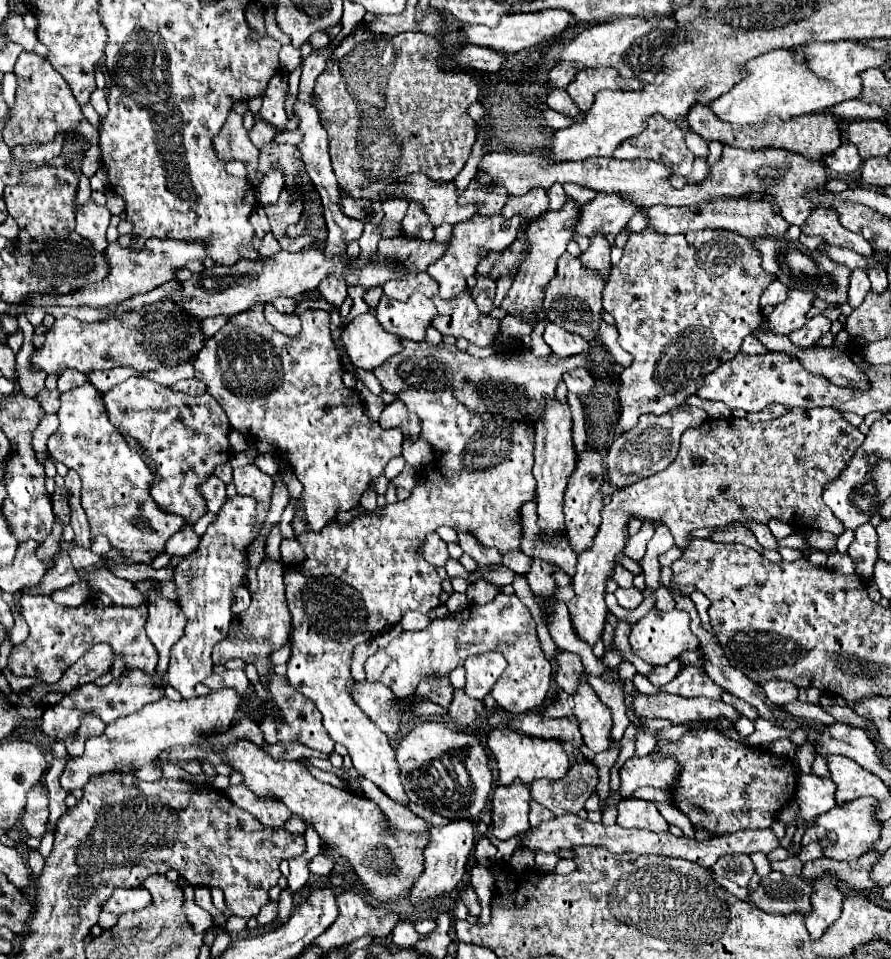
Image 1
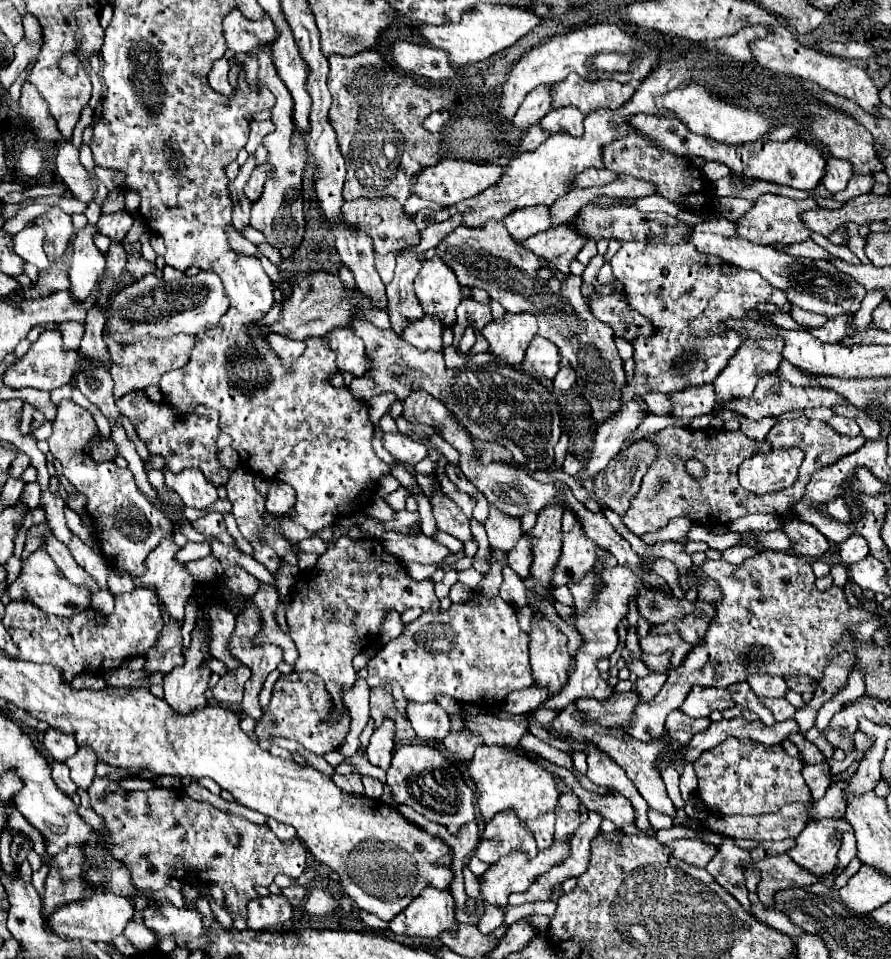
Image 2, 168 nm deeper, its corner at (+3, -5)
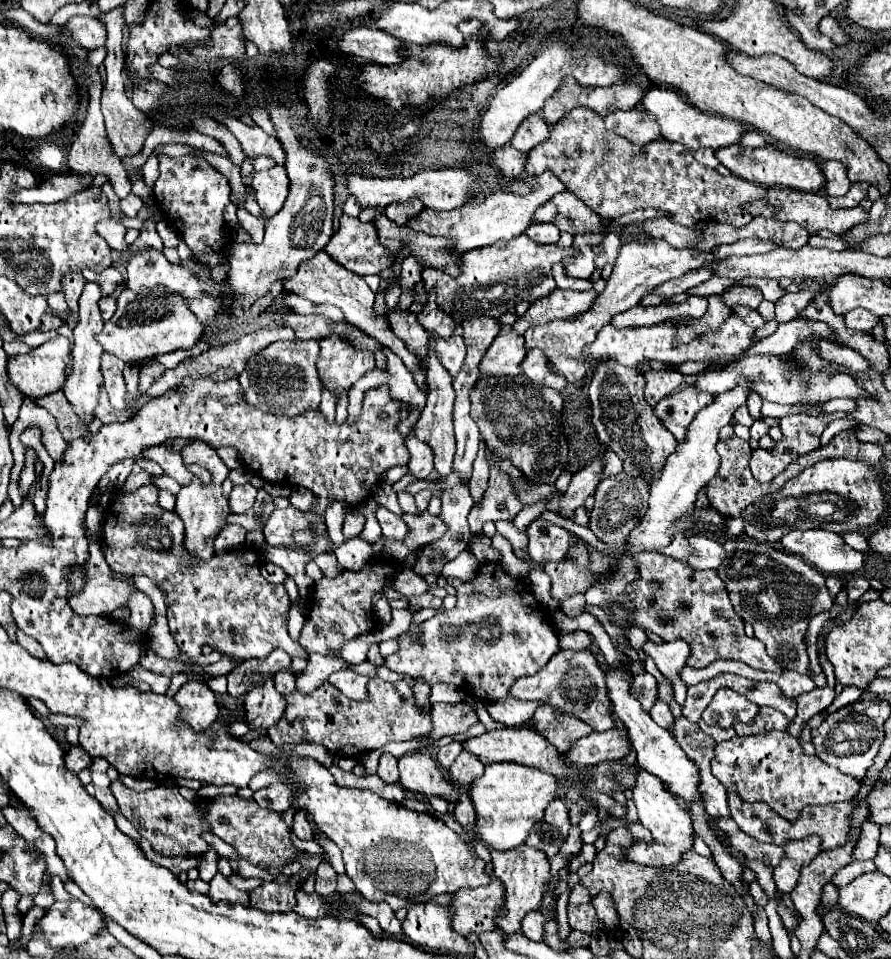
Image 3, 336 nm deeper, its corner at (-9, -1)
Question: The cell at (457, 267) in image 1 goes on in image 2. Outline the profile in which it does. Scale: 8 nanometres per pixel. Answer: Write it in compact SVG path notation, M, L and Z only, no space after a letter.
M440 257L424 261L414 281L414 291L424 313L436 315L444 325L454 325L456 307L462 301L460 283L454 271L440 261Z

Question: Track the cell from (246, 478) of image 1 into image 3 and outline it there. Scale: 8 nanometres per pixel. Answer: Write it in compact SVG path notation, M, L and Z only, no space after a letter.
M250 483L232 487L228 499L230 499L230 509L232 509L232 513L244 513L246 509L250 509L250 507L254 505L256 489L254 489Z

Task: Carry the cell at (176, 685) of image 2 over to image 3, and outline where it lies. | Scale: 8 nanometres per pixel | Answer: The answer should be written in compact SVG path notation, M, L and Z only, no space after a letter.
M184 683L174 695L174 701L180 705L180 721L190 725L194 731L208 729L218 717L216 697L206 683Z

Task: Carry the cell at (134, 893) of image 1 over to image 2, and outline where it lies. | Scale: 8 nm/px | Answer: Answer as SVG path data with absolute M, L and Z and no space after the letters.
M96 891L96 893L92 893L90 899L68 903L68 905L60 907L54 915L50 915L48 921L60 937L110 943L116 935L120 935L124 931L124 927L132 919L132 915L134 915L134 903L132 901L128 901L126 897L116 897L114 893Z

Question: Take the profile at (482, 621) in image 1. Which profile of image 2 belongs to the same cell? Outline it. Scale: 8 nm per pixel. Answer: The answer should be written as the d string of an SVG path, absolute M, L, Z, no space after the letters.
M480 593L466 603L454 603L442 615L418 617L416 621L408 623L400 637L386 643L378 655L368 661L368 675L398 681L408 701L426 703L438 695L448 695L456 701L478 703L482 707L492 707L504 701L508 693L536 685L532 667L528 663L528 633L520 629L514 607L504 603L500 597L488 599Z

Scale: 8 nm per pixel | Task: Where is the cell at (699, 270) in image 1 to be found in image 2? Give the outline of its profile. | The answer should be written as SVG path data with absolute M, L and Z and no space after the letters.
M638 241L622 243L620 251L610 259L614 277L624 283L628 305L634 311L638 311L640 315L648 317L652 321L652 325L656 325L656 333L652 333L652 337L638 337L636 341L630 341L634 347L636 367L634 367L632 379L628 379L628 385L624 385L624 405L620 407L620 411L616 411L608 421L604 421L598 427L598 433L594 439L596 445L594 445L590 463L586 465L586 471L582 473L582 479L592 479L598 471L602 471L608 465L608 461L620 453L622 443L636 433L638 425L648 415L642 409L642 401L648 393L670 395L680 389L712 383L720 375L720 369L724 369L724 365L728 365L732 353L736 353L736 349L742 345L742 341L746 337L740 331L724 327L724 321L744 319L744 317L748 317L748 311L756 309L760 303L776 303L780 307L788 301L786 295L782 291L774 289L772 285L768 285L768 281L764 281L760 277L760 273L756 273L752 269L736 267L736 273L728 273L728 277L724 277L724 273L720 273L720 269L716 269L716 261L720 261L720 257L712 257L710 253L696 253L696 247L692 247L688 243L644 245Z

